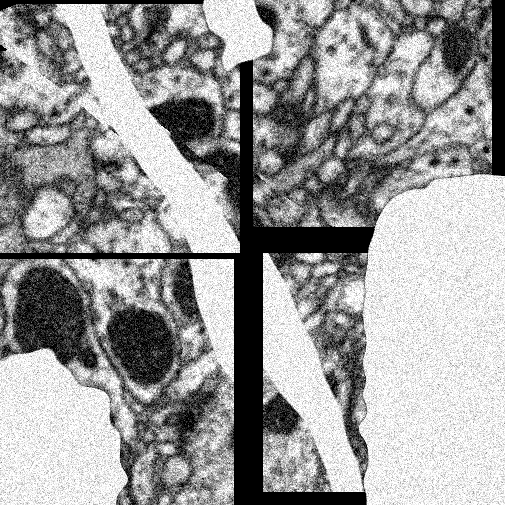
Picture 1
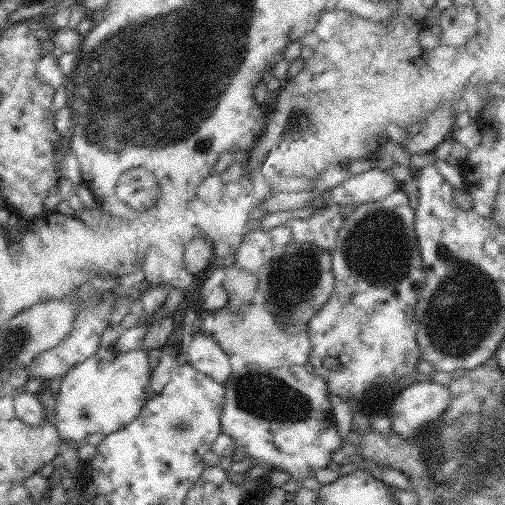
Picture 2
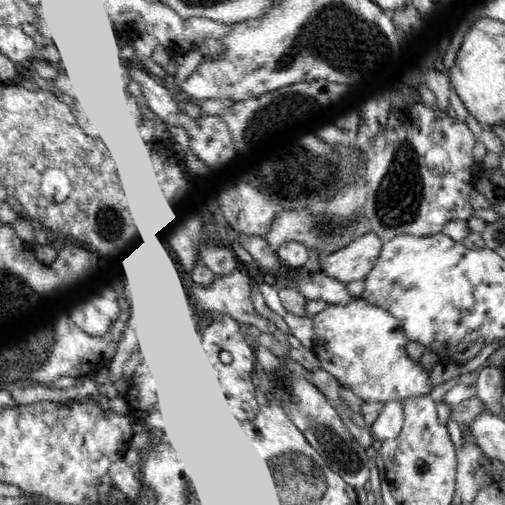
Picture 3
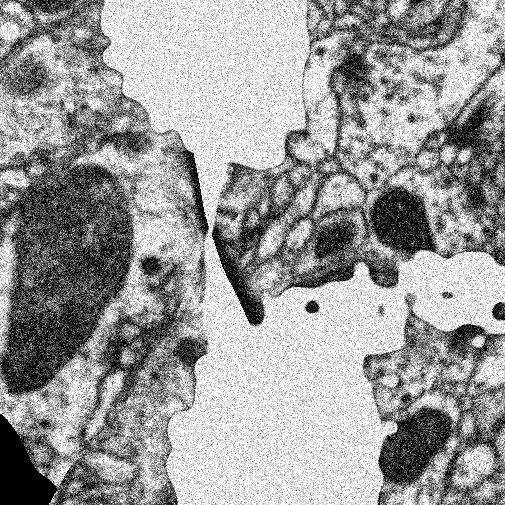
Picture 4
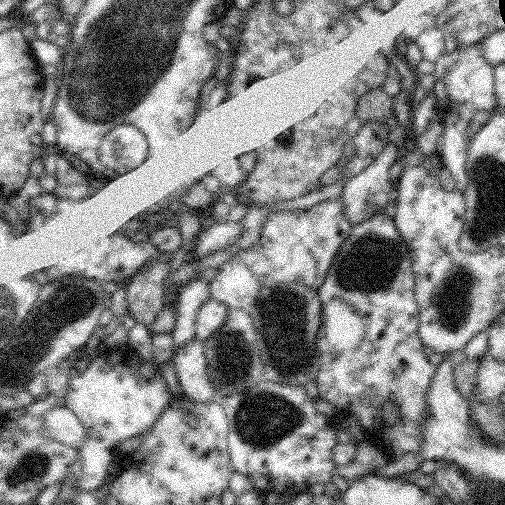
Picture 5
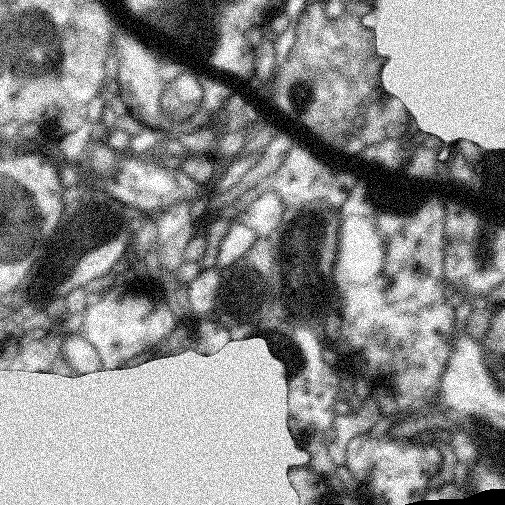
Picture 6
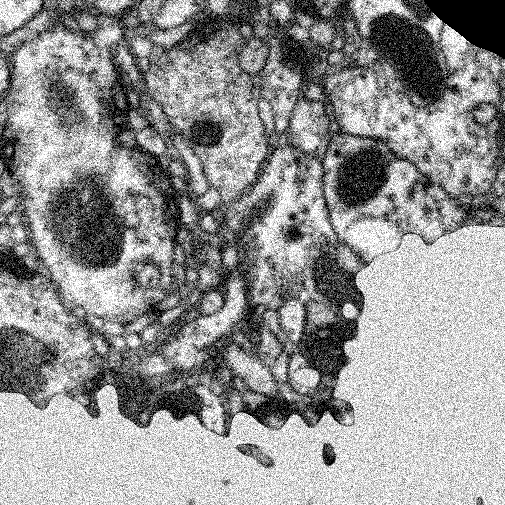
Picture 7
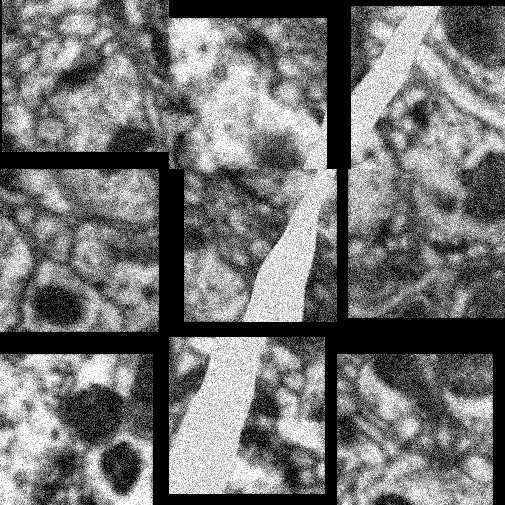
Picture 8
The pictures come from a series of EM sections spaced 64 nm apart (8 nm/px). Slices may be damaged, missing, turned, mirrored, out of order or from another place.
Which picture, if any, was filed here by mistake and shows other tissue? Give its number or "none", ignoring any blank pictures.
none

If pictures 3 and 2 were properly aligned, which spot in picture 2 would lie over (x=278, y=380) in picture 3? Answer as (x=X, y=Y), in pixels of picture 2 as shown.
(x=84, y=298)

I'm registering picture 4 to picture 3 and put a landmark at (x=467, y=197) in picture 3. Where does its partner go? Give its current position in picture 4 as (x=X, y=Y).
(x=450, y=180)

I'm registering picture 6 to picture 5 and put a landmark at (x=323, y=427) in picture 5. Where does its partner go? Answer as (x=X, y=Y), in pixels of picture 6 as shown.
(x=329, y=373)

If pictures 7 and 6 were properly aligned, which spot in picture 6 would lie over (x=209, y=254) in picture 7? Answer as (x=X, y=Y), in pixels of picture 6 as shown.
(x=240, y=133)

